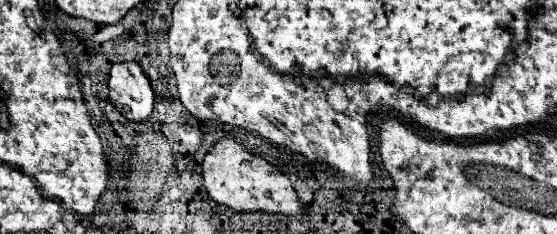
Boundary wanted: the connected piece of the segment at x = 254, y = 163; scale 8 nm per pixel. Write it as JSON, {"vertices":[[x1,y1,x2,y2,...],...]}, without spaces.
{"vertices":[[230,138,218,140,210,148,210,152,204,156,202,178,204,178,206,192,210,194,210,198,214,202,234,208,238,212,260,210,260,212,280,212,280,214,292,216,292,218,308,216,308,212,300,204,294,188,290,186,290,180,264,158,238,148,238,144]]}

